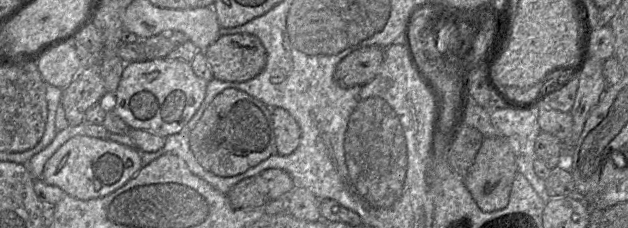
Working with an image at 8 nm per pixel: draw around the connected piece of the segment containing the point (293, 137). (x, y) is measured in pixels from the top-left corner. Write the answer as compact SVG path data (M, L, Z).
M281 107L272 108L276 153L282 156L293 153L300 144L301 129L294 117Z

